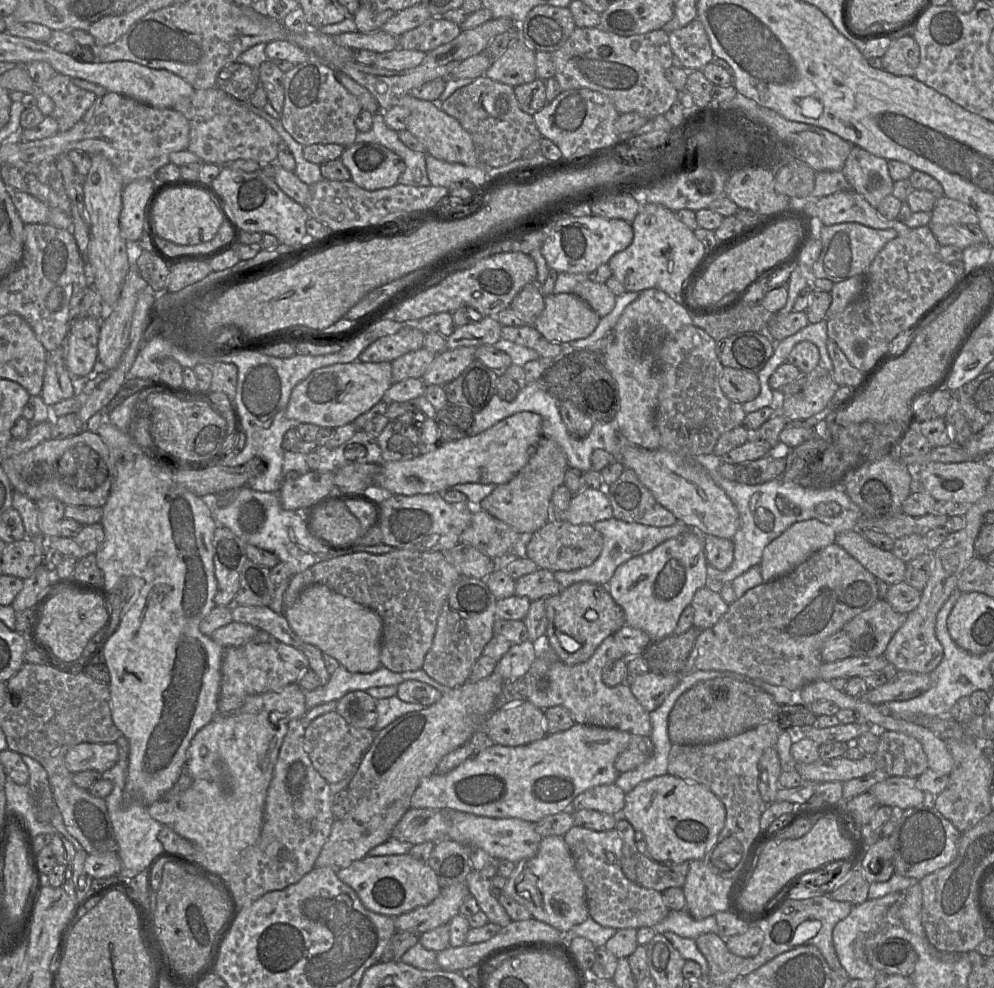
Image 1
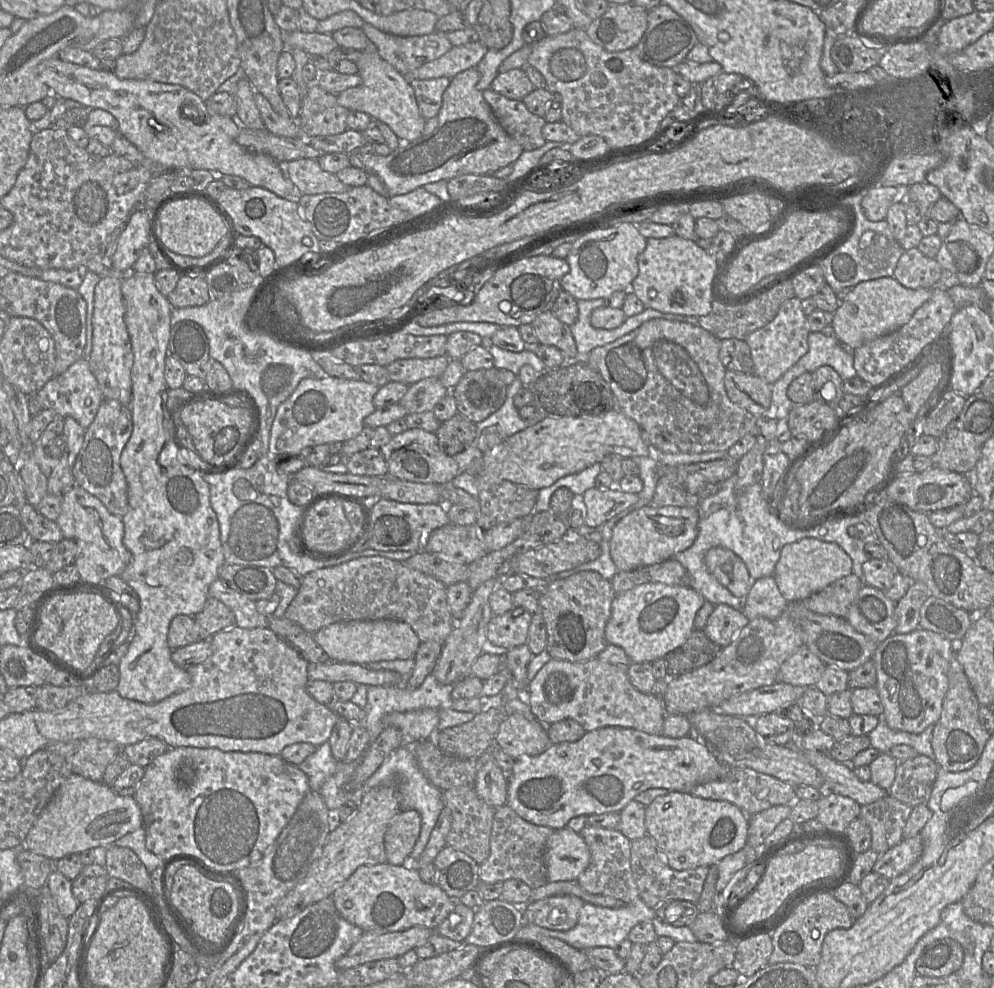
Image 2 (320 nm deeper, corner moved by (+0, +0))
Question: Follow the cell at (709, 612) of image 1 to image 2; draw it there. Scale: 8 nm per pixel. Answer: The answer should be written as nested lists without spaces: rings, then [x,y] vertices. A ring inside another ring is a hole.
[[[727,604],[715,605],[704,629],[707,637],[722,648],[729,645],[738,632],[748,624],[742,611]]]

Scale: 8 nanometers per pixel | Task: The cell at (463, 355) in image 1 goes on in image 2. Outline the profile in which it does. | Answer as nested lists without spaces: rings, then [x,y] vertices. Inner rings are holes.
[[[439,377],[425,378],[409,385],[407,393],[399,403],[408,414],[433,411],[435,405],[449,392]]]

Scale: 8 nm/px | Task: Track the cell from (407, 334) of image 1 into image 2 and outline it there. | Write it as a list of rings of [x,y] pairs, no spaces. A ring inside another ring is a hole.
[[[446,355],[427,359],[399,359],[386,366],[386,369],[390,381],[412,385],[425,378],[440,378],[449,362],[450,359]]]

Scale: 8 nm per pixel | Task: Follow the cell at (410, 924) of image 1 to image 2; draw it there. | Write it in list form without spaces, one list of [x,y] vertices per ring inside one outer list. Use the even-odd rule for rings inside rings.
[[[414,926],[404,931],[364,932],[360,939],[335,962],[338,971],[389,958],[398,958],[417,948],[436,931],[424,926]]]

